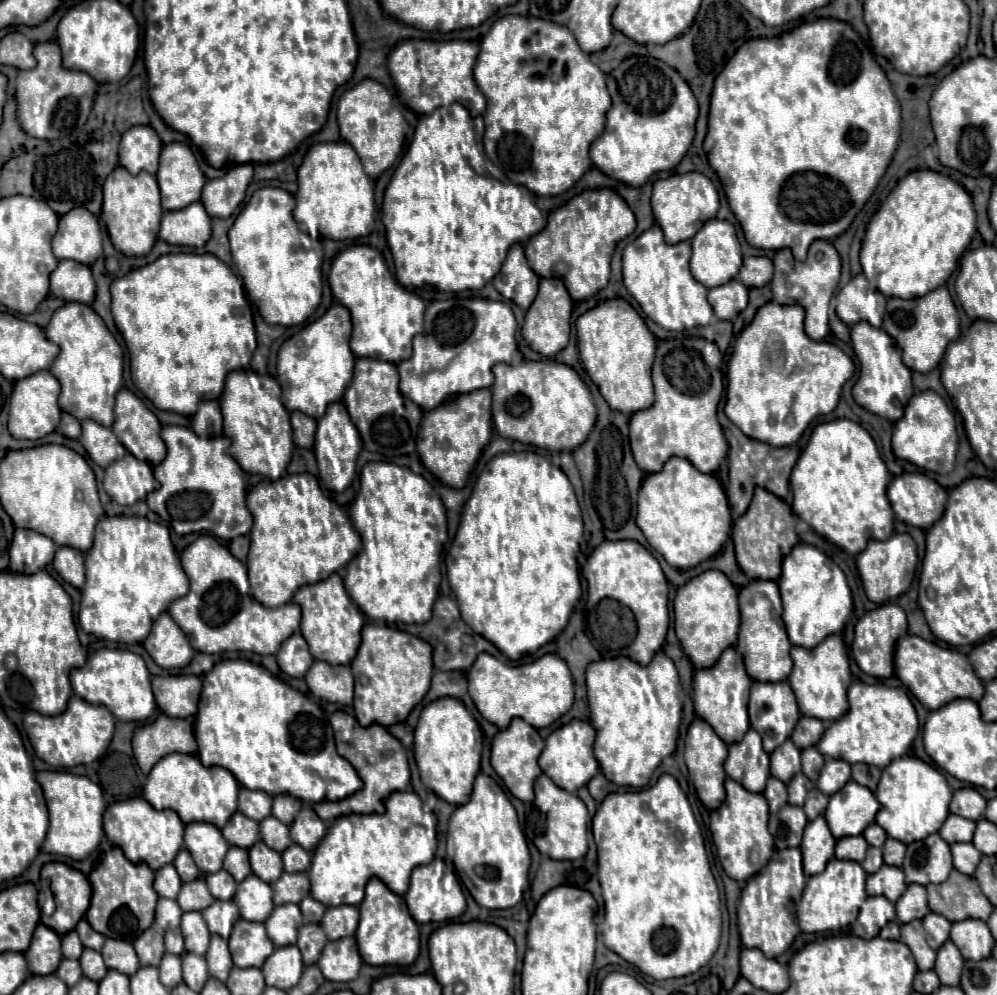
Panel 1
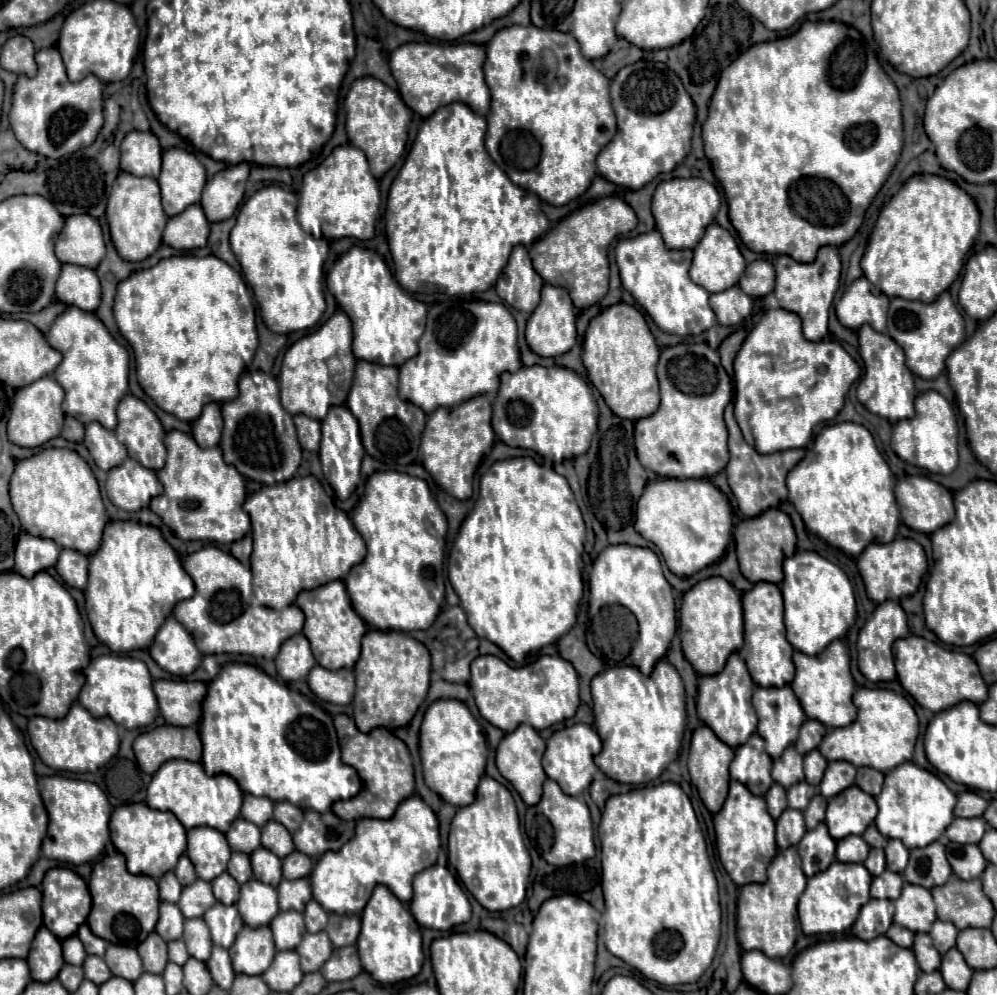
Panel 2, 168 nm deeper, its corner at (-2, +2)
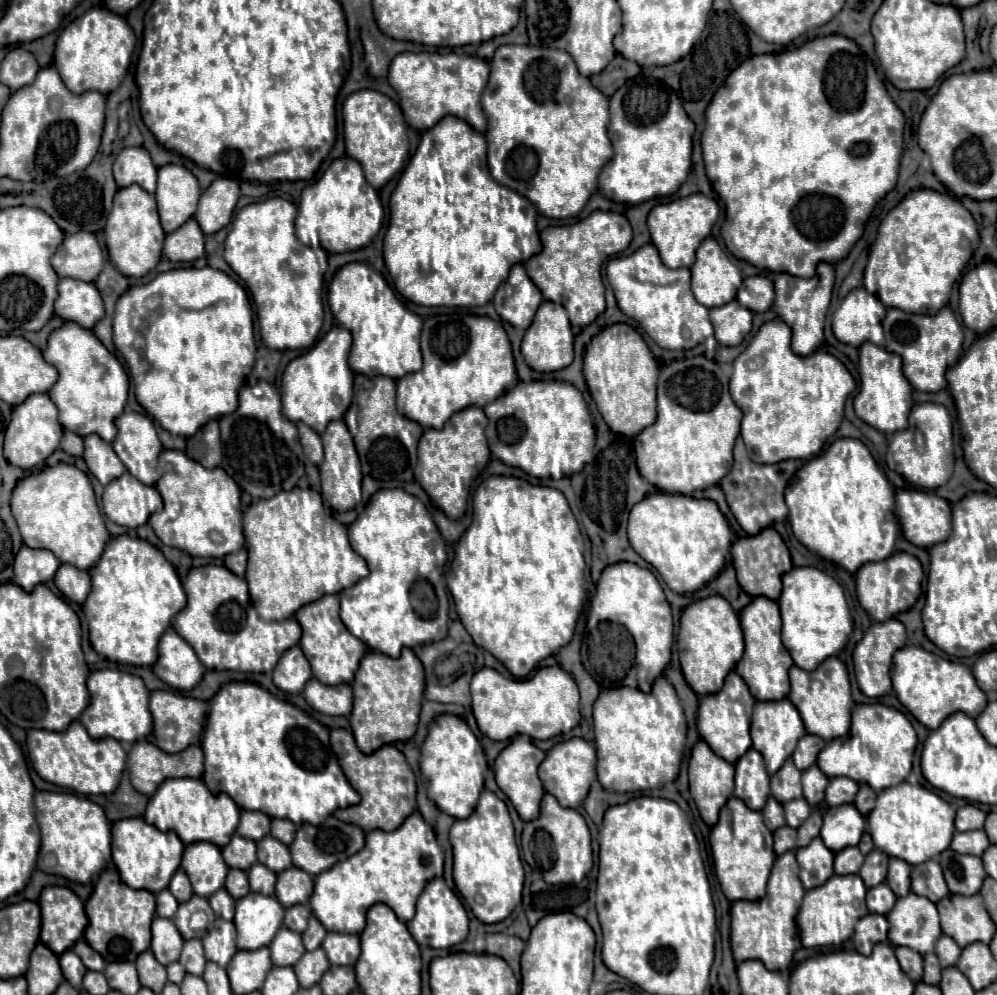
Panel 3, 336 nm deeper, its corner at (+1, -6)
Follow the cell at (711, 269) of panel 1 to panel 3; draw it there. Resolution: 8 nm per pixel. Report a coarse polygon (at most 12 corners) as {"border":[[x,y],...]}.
{"border":[[707,237],[691,289],[707,309],[735,299],[741,271]]}

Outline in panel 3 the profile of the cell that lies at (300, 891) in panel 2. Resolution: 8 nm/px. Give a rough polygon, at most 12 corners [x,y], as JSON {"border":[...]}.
{"border":[[307,905],[285,909],[283,925],[303,933],[311,911]]}

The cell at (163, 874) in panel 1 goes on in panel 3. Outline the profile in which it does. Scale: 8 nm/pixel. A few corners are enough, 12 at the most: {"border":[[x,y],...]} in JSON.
{"border":[[169,889],[159,891],[157,915],[171,919],[179,903]]}

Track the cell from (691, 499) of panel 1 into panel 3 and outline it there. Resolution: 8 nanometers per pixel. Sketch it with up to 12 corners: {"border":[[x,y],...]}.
{"border":[[655,493],[633,507],[631,547],[675,593],[725,565],[715,501]]}

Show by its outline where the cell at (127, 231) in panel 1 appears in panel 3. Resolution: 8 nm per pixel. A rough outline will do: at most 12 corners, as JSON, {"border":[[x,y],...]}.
{"border":[[119,189],[105,225],[109,259],[125,277],[161,259],[155,197]]}

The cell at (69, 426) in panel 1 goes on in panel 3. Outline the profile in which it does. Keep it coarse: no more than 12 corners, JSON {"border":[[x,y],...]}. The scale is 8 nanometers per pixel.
{"border":[[65,431],[61,449],[69,455],[83,455],[83,439]]}

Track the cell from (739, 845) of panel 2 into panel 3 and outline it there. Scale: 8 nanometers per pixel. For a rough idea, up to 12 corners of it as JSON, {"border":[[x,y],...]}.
{"border":[[731,797],[711,829],[729,901],[765,897],[775,863],[759,811]]}

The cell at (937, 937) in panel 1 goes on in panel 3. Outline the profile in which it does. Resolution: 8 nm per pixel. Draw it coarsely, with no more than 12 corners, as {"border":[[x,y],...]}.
{"border":[[947,935],[935,947],[941,967],[953,967],[961,947]]}

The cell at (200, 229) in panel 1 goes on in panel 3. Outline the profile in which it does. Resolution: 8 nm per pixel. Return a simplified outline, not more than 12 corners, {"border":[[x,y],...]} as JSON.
{"border":[[195,219],[165,237],[169,261],[203,257],[203,231]]}

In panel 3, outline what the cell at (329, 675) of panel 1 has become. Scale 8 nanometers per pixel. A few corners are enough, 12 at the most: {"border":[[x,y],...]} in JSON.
{"border":[[309,679],[305,701],[325,715],[349,715],[351,685]]}

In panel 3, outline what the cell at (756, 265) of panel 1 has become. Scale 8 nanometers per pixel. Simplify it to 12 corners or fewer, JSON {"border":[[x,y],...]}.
{"border":[[747,277],[737,301],[753,313],[773,305],[773,281]]}

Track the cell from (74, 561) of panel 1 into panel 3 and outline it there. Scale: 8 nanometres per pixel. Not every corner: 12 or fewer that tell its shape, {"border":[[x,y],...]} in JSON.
{"border":[[61,565],[55,585],[65,599],[83,603],[91,577],[71,565]]}

